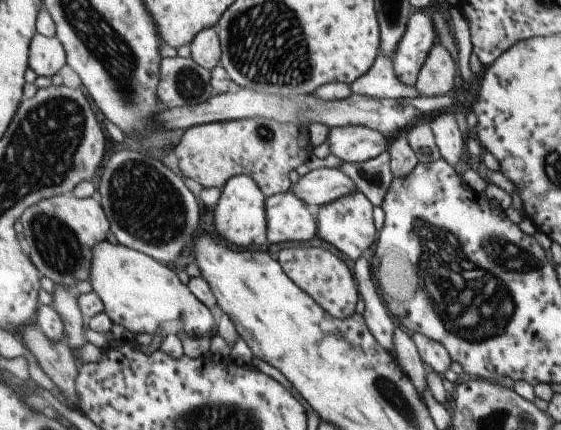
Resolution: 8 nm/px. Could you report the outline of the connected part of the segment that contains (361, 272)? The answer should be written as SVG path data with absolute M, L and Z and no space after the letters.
M359 257L354 261L352 274L357 292L364 301L362 320L366 324L368 332L372 334L373 340L378 342L380 348L384 348L392 358L395 358L396 354L394 354L394 346L392 346L394 324L388 316L387 309L384 308L383 300L380 300L379 292L374 286L375 282L370 278L371 270L369 270L368 262Z

